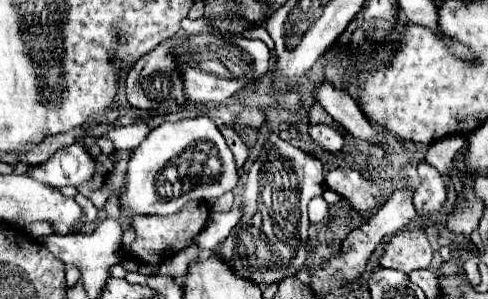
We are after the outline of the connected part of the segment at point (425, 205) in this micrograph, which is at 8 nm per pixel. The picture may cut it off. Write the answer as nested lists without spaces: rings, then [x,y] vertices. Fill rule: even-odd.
[[[423,158],[419,162],[419,178],[421,184],[415,188],[415,196],[413,196],[413,204],[417,212],[419,214],[437,212],[447,196],[447,184],[443,174]]]

